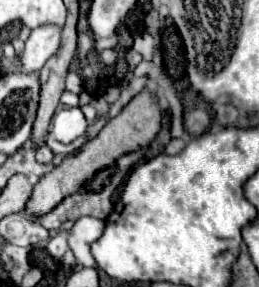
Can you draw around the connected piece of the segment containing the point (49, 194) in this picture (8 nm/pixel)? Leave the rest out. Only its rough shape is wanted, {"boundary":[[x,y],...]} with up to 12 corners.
{"boundary":[[144,90],[34,186],[24,214],[54,210],[160,132]]}

